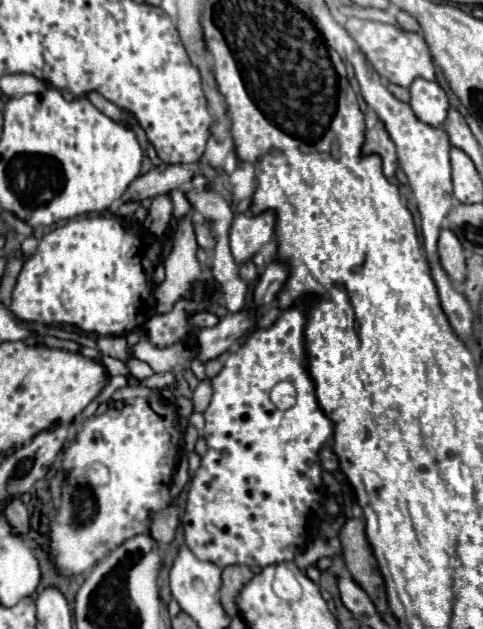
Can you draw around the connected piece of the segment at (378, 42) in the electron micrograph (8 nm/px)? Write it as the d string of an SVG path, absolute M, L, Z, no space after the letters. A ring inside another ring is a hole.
M350 18L346 22L346 32L356 40L360 50L366 54L368 62L374 66L374 70L380 76L384 76L388 82L398 84L398 86L410 86L412 80L416 78L426 78L426 80L436 78L434 68L432 68L432 58L430 58L430 52L422 34L404 32L390 24L370 22L370 20L360 20L360 18Z

